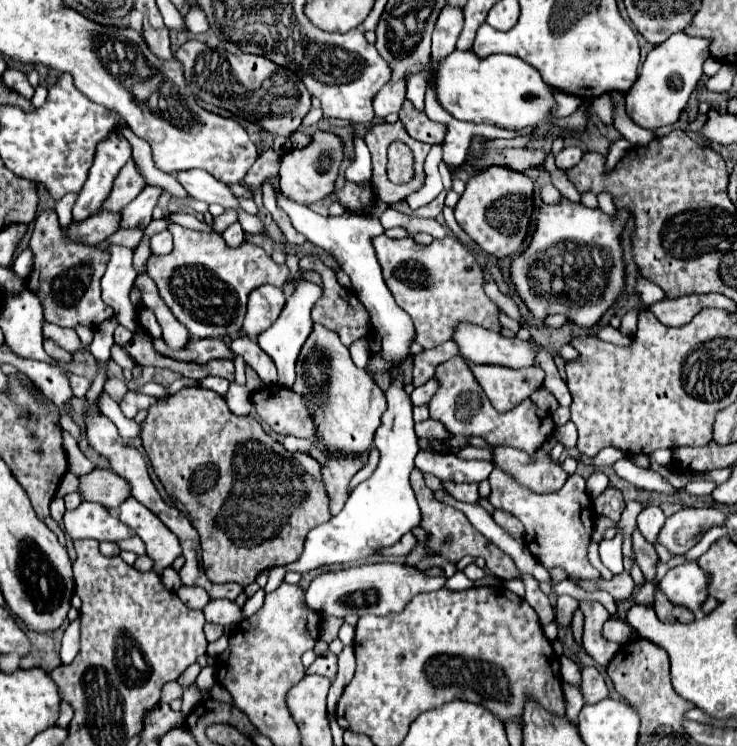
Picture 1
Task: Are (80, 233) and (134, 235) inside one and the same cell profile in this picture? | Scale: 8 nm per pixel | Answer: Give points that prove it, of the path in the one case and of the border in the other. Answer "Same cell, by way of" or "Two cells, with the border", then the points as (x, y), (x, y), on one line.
Two cells, with the border (97, 245), (100, 242), (104, 241), (105, 239), (108, 239), (108, 237), (119, 231), (121, 228)

